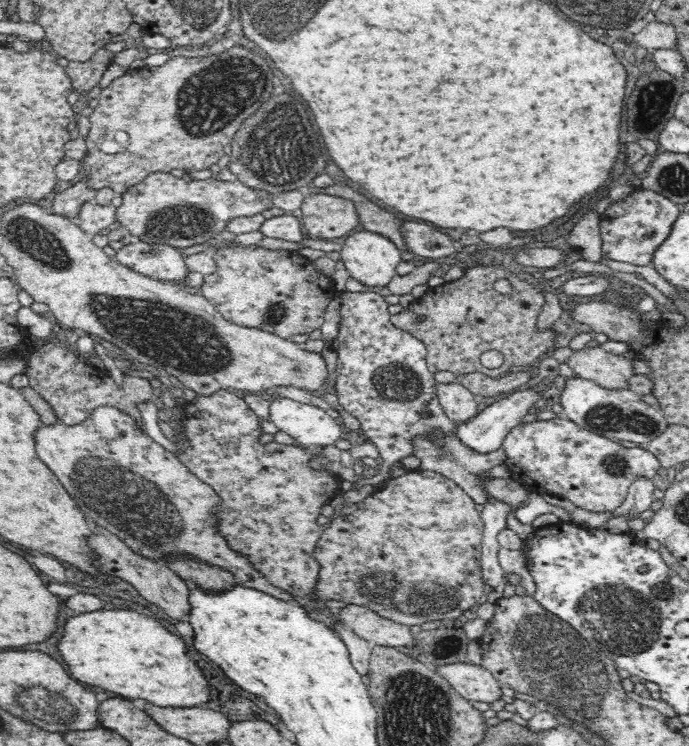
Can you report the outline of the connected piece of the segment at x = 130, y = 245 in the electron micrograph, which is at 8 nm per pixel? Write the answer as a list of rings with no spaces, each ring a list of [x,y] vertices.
[[[125,240],[125,245],[116,250],[114,259],[140,274],[159,281],[174,280],[174,282],[182,282],[189,270],[185,263],[185,257],[176,247],[164,244],[148,244],[140,240]]]

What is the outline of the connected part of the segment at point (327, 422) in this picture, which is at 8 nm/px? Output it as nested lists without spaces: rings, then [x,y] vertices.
[[[277,397],[270,400],[269,408],[270,421],[302,447],[325,447],[336,442],[342,434],[342,427],[336,424],[336,420],[313,404]]]

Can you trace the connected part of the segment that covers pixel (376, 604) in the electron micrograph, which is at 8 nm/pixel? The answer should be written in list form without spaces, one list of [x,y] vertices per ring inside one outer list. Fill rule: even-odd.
[[[422,469],[407,470],[403,475],[391,479],[376,491],[376,493],[371,493],[362,501],[357,502],[357,508],[358,510],[355,513],[344,514],[331,519],[331,526],[323,531],[321,537],[318,539],[314,556],[316,557],[316,561],[321,565],[321,568],[319,570],[319,579],[314,584],[314,595],[312,596],[314,599],[322,599],[323,601],[340,600],[340,602],[345,602],[347,605],[356,604],[358,606],[369,607],[370,610],[374,611],[374,614],[382,615],[382,618],[404,624],[408,628],[421,626],[424,622],[434,620],[440,620],[443,624],[450,625],[452,620],[462,618],[472,606],[480,604],[485,584],[481,570],[483,520],[478,510],[476,510],[474,501],[467,492],[462,490],[461,486],[434,471]]]

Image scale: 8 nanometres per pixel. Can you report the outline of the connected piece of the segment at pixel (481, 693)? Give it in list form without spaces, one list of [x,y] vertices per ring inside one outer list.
[[[454,663],[441,666],[437,671],[465,700],[490,705],[501,699],[501,686],[497,679],[480,665]]]

